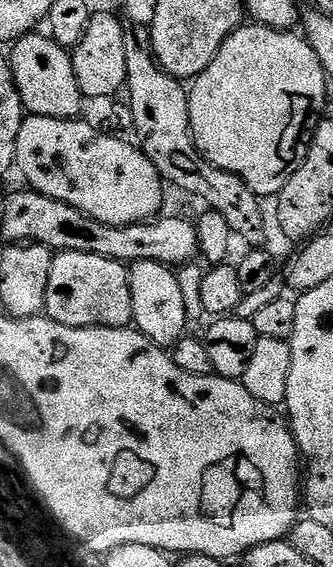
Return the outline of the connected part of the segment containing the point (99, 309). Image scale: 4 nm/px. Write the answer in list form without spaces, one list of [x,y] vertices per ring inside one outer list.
[[[65,250],[56,253],[49,268],[49,292],[45,296],[45,314],[57,324],[73,328],[86,326],[132,325],[131,293],[129,292],[128,267],[124,263],[93,256],[85,252]]]

